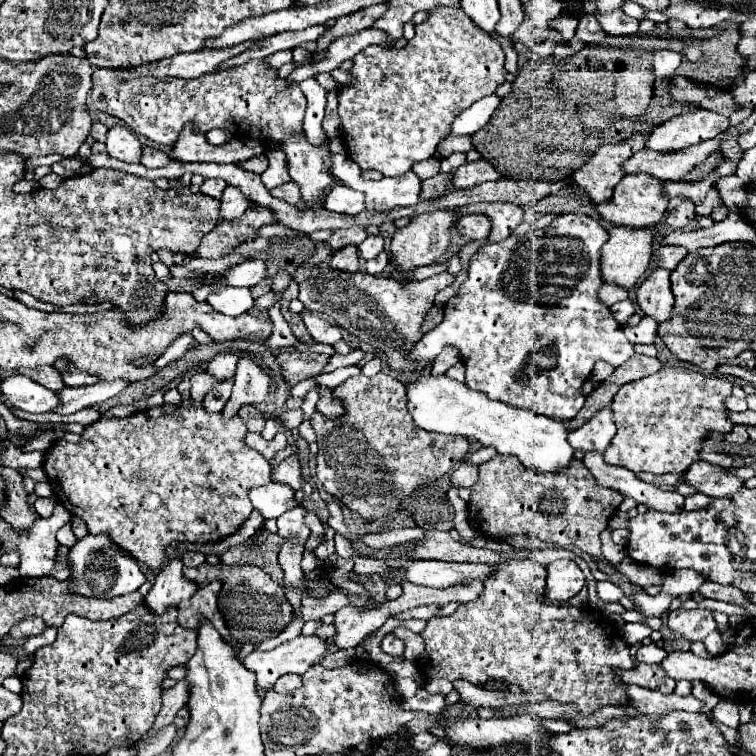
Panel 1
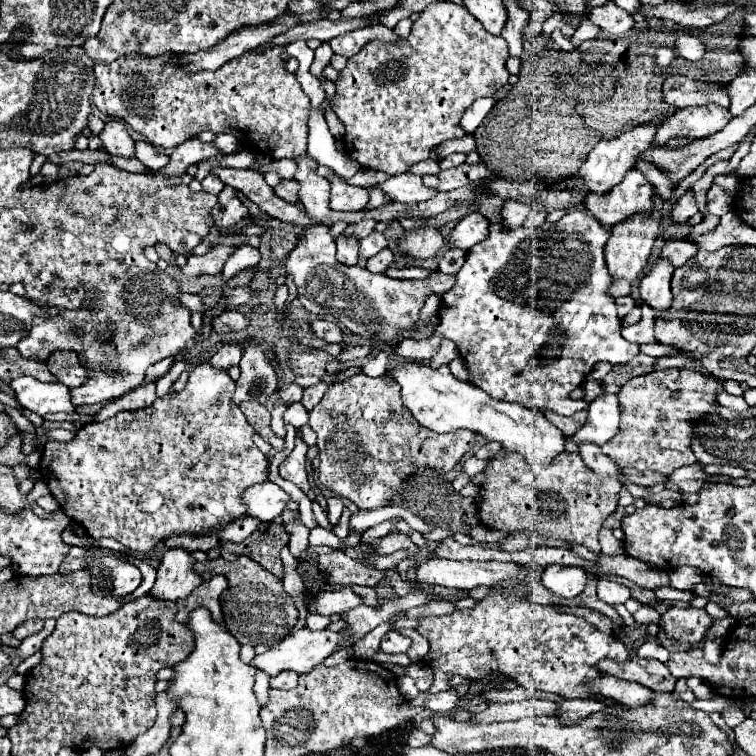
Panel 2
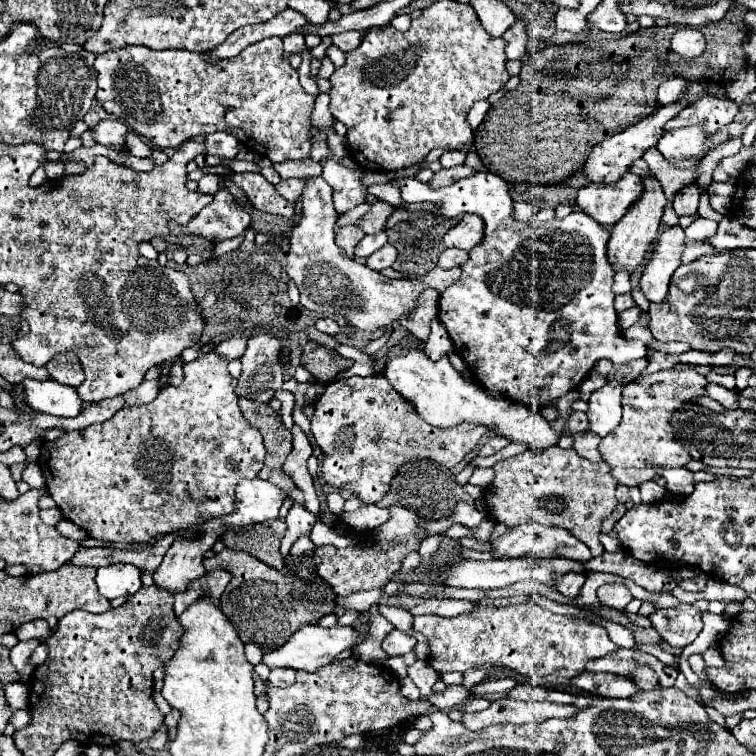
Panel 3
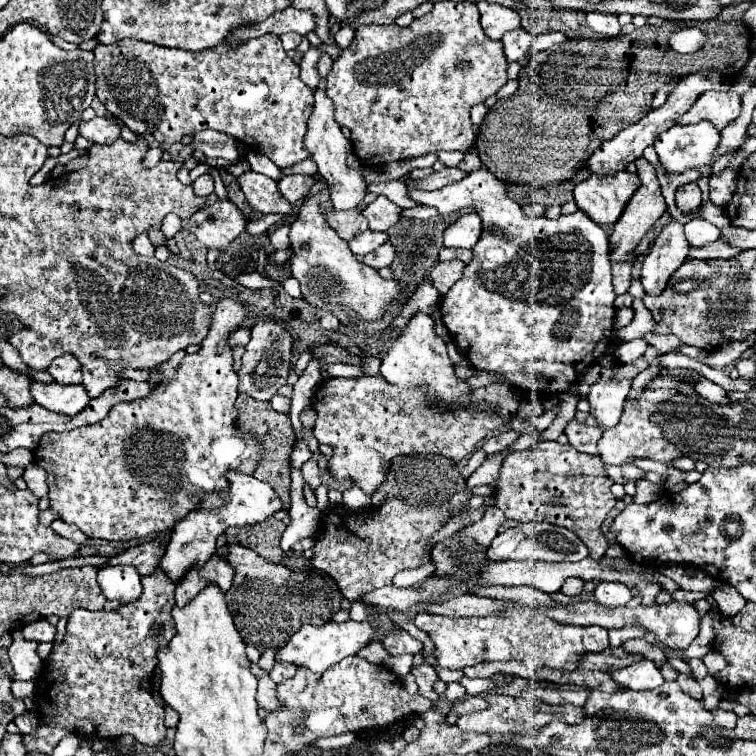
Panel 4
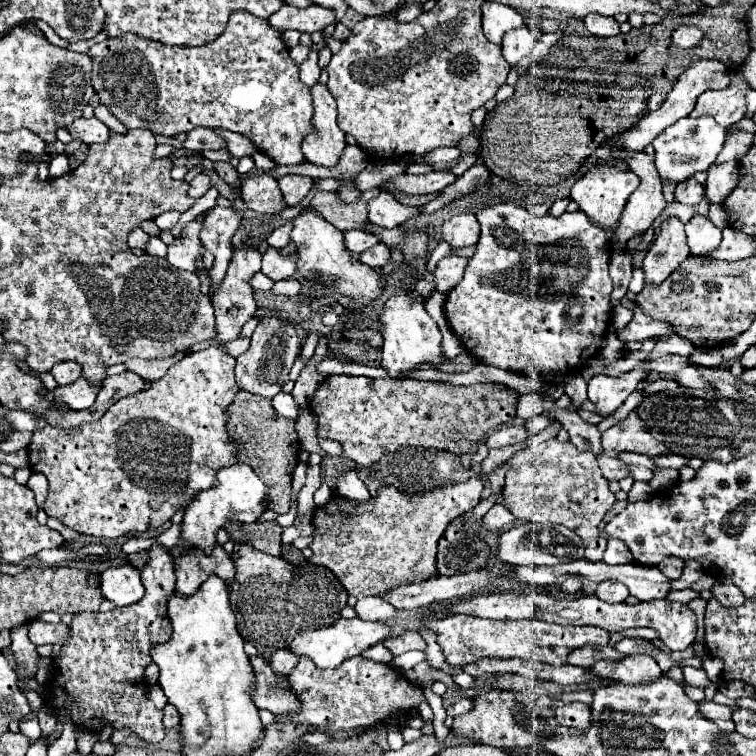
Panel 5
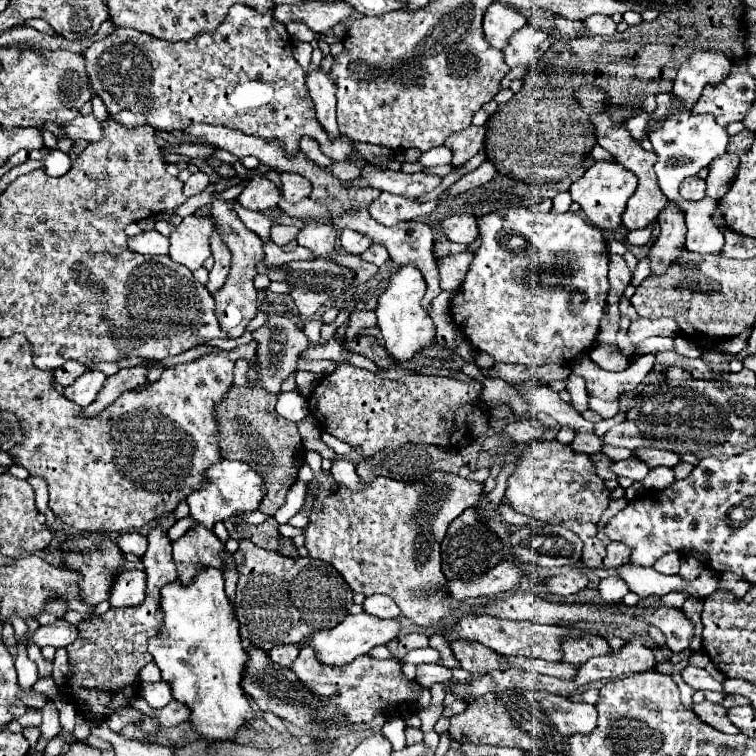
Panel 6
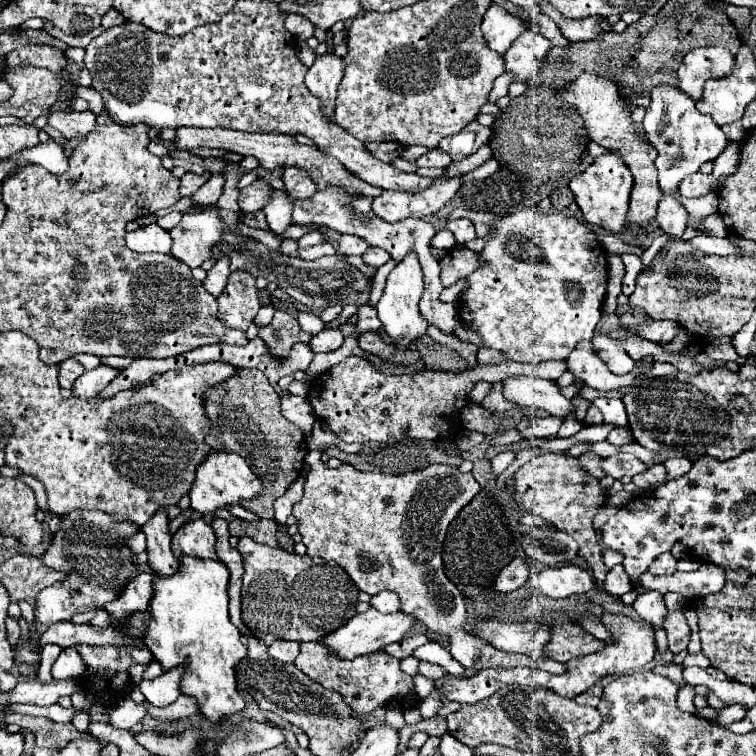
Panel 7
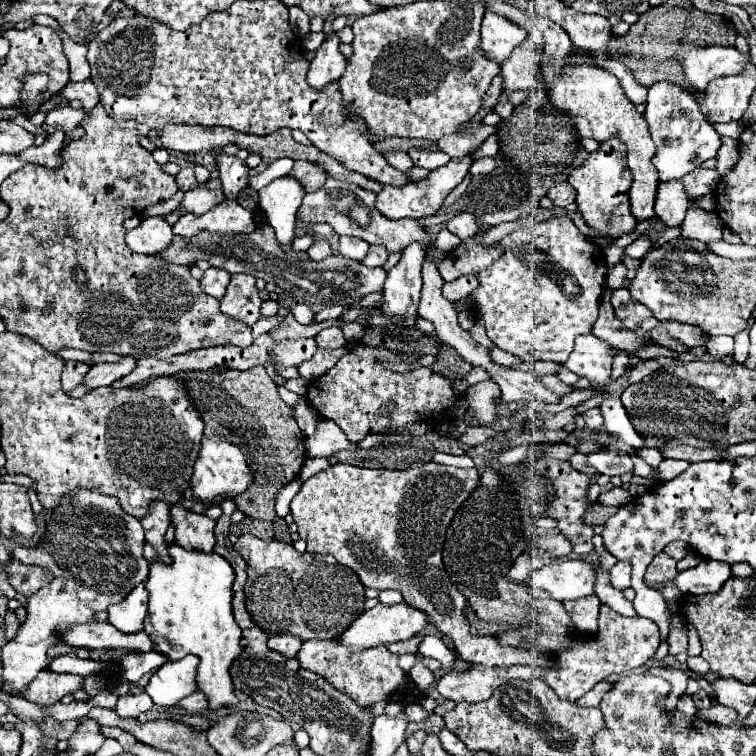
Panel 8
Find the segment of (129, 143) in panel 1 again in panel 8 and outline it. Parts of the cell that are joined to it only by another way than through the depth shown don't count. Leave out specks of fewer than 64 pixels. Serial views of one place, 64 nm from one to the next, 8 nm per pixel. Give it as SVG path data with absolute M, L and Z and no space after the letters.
M66 106L66 108L58 108L58 110L48 112L46 124L54 126L54 128L62 128L64 134L70 134L74 128L82 126L86 116L88 116L86 110L74 110L74 108Z

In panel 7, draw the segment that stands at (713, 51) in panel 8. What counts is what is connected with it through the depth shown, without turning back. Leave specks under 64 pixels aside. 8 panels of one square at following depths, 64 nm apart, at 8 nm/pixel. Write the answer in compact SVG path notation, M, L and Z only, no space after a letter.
M724 46L696 48L688 52L678 68L678 90L694 102L700 100L706 80L724 78L734 68L734 54Z

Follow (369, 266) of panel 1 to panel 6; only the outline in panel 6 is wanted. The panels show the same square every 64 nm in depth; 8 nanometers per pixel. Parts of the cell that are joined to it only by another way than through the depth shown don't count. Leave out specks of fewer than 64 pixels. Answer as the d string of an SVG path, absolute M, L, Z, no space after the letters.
M372 244L366 252L360 254L360 258L364 262L370 262L370 264L376 264L376 266L382 266L390 256L388 256L388 250L382 246L382 244Z

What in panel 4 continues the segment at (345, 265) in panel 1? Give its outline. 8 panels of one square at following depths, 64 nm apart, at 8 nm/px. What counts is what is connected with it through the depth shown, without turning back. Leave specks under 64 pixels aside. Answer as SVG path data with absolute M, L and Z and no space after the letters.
M332 210L328 214L328 224L338 232L338 236L346 242L350 242L356 234L362 234L368 226L366 226L366 218L362 216L362 212L354 210L346 210L346 212L336 212Z

